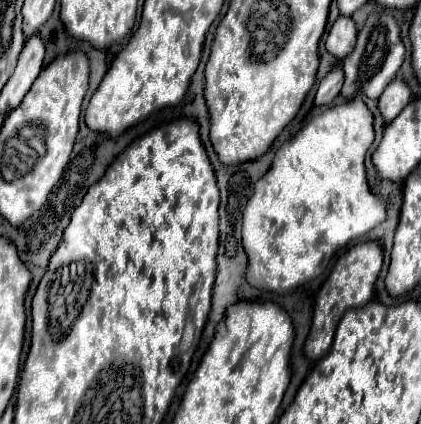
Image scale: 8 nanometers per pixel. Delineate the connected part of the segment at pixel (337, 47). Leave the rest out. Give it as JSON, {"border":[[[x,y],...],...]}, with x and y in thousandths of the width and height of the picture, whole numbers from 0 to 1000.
{"border":[[[808,38],[793,52],[793,61],[789,61],[789,71],[784,71],[779,90],[774,90],[774,118],[793,137],[812,142],[846,108],[846,75],[850,71],[846,71],[841,47],[836,42],[822,42],[822,38]]]}

